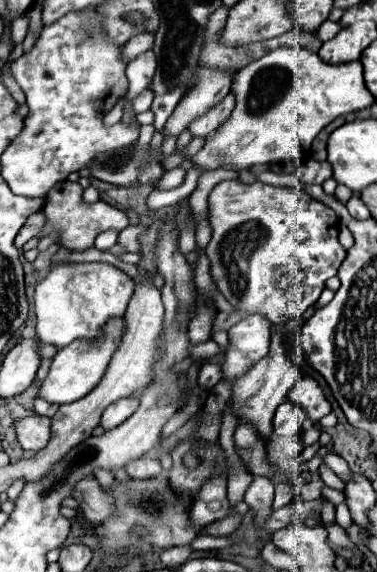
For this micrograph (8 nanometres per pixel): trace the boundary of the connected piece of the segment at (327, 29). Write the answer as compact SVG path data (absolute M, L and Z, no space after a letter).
M325 21L325 23L323 23L319 29L317 29L317 33L319 33L319 39L321 39L321 41L327 41L327 39L335 37L341 28L342 27L337 21Z

